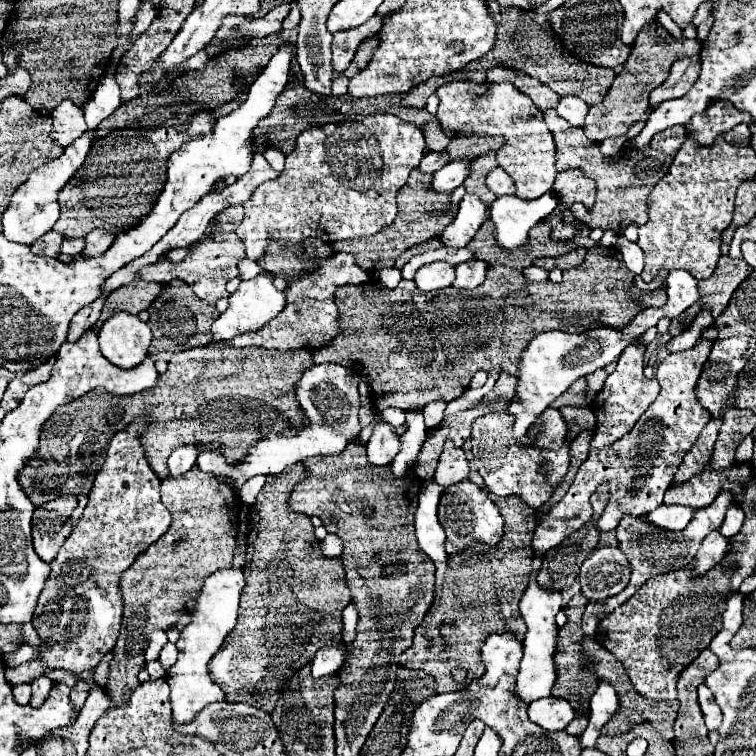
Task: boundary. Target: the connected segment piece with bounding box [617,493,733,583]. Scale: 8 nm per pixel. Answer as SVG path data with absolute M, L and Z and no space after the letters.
M721 493L709 507L695 511L695 521L691 521L691 525L687 525L687 529L683 529L679 533L651 525L645 515L641 515L641 517L627 515L627 517L623 517L623 521L617 527L619 549L623 549L623 553L627 553L633 573L637 575L637 579L641 579L641 583L645 581L643 577L649 577L653 573L669 573L673 569L683 569L685 565L689 565L695 559L699 545L707 537L707 533L711 533L723 525L725 511L729 509L729 505L733 505L731 495Z

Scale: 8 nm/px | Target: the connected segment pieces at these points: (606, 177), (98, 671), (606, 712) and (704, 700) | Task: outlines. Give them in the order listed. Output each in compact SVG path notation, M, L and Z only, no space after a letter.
M555 109L543 111L543 119L557 145L557 163L555 163L557 171L569 171L577 167L587 177L595 179L597 183L597 201L593 203L593 207L587 209L583 207L583 203L573 203L571 213L579 221L587 223L591 229L595 227L601 227L603 231L611 229L615 235L623 235L623 231L631 223L645 225L647 223L647 195L651 193L655 183L663 177L663 173L667 173L679 147L687 139L685 127L675 125L667 131L657 133L647 147L641 147L641 149L627 147L615 153L613 157L607 157L607 155L601 155L597 142L589 140L583 131L571 129L567 121L563 121L563 117L557 115Z
M107 653L105 655L105 659L101 661L101 665L99 667L95 667L95 675L93 675L93 679L95 681L99 681L101 685L105 685L107 681L109 681L109 663L111 663L111 653Z
M599 681L597 691L593 693L591 701L591 711L589 711L589 725L583 731L583 735L579 737L581 747L595 747L597 737L601 735L603 725L609 721L609 717L615 715L617 707L619 707L619 697L617 691L611 687L611 683L607 681Z
M699 685L697 691L699 691L699 705L701 705L701 711L703 711L707 729L715 731L715 729L721 725L721 709L719 709L719 705L715 703L713 693L709 691L707 685Z

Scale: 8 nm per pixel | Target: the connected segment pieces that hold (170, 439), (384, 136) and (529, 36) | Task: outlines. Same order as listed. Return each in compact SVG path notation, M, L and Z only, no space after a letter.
M213 343L211 347L205 347L203 353L205 357L213 359L195 359L193 351L173 355L167 373L159 377L159 385L149 391L121 397L105 389L93 389L85 397L79 397L67 405L57 407L41 427L41 441L39 449L35 451L35 457L29 459L23 471L19 473L19 485L23 487L31 503L33 493L37 493L37 503L33 503L35 507L63 495L89 493L95 475L105 463L105 453L109 449L111 437L117 431L125 429L139 415L149 415L152 418L151 425L143 434L142 443L145 457L159 479L165 479L169 475L169 453L173 453L173 449L181 443L195 443L199 451L221 449L227 461L241 461L243 453L259 439L259 433L283 433L285 429L299 429L299 421L303 421L303 415L299 413L299 403L295 401L293 385L305 373L305 369L309 369L315 363L311 351L303 349L295 353L275 353L263 347L237 349L229 345L219 347L217 343Z
M391 115L355 117L355 121L345 121L343 125L321 125L303 131L297 139L297 147L287 155L281 177L257 187L251 199L243 203L245 217L237 227L237 235L247 247L247 259L261 261L269 241L301 243L309 237L319 237L325 243L333 243L379 233L393 223L397 215L397 191L407 183L409 173L419 165L423 155L425 137L421 129Z
M501 9L501 19L503 23L497 25L497 41L491 53L459 71L455 75L457 79L485 83L487 69L501 63L509 69L523 71L529 77L537 77L559 95L577 95L587 105L597 105L603 101L615 79L615 71L599 69L595 65L583 65L581 61L575 61L575 57L571 57L567 51L561 51L563 45L559 45L559 39L555 39L555 33L551 33L551 25L547 25L547 15L527 13L523 9Z

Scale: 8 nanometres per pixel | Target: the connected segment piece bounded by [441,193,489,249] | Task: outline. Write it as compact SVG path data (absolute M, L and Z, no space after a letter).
M465 193L465 197L459 203L457 221L453 221L445 229L441 241L449 249L463 249L487 219L489 219L489 207L483 201L479 201L479 197Z

